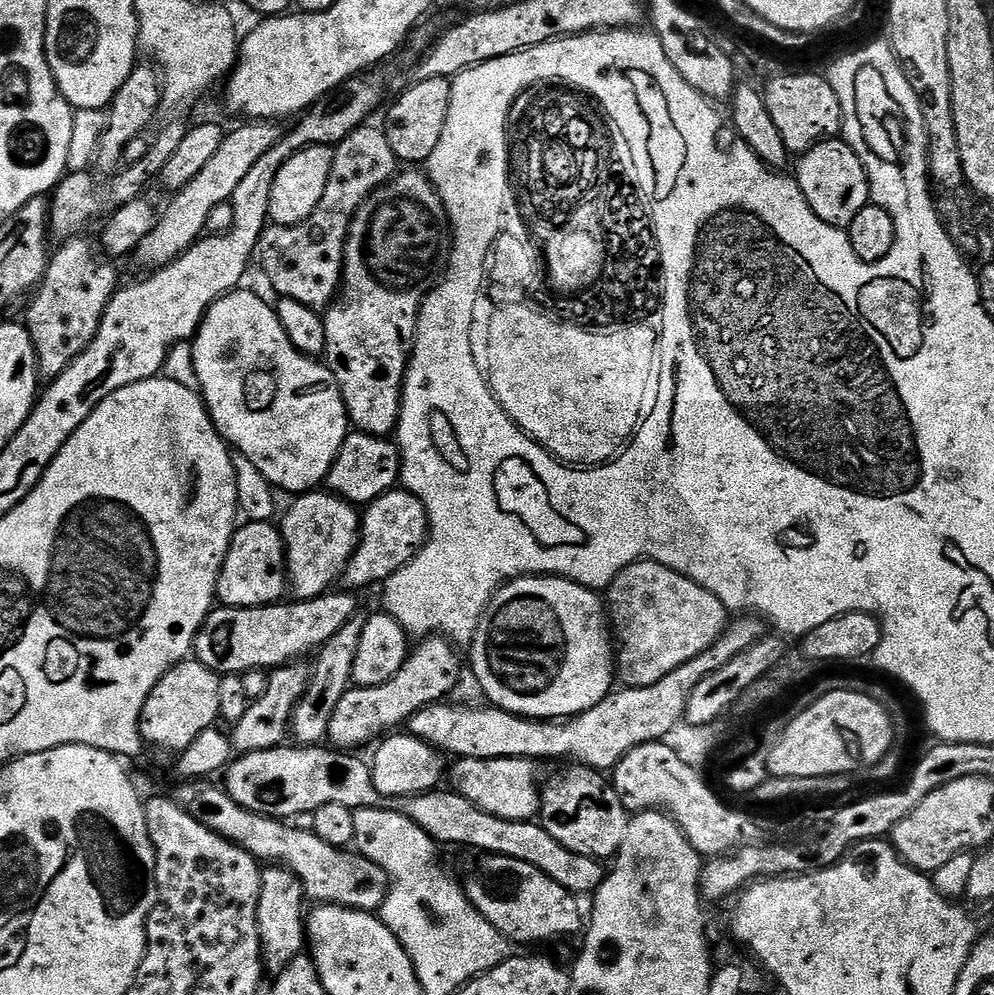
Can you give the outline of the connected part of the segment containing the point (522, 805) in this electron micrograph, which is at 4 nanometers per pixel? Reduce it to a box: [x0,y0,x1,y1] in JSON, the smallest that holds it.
[450,758,542,820]

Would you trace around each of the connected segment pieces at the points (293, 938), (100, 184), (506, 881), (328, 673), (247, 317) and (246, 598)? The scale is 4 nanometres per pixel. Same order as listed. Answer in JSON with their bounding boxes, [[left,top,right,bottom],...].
[[258,866,306,973],[48,120,189,238],[462,854,582,944],[290,610,368,746],[193,291,350,494],[216,522,289,608]]

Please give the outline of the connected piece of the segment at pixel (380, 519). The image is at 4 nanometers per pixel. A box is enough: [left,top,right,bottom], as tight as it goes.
[342,490,428,589]

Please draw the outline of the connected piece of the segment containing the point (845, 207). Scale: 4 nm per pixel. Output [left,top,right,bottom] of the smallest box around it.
[794,138,872,229]

